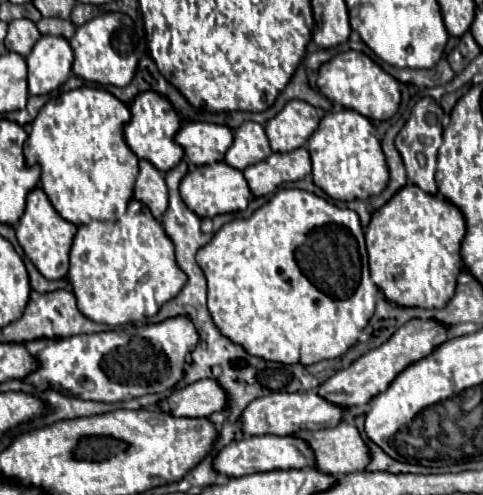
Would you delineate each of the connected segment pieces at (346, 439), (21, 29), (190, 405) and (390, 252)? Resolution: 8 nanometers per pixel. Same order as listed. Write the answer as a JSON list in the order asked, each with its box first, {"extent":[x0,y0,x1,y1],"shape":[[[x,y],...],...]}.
[{"extent":[298,424,370,476],"shape":[[[338,424],[316,432],[298,432],[316,452],[316,468],[332,476],[362,472],[370,464],[370,448],[354,424]]]},{"extent":[4,18,42,56],"shape":[[[20,18],[20,20],[12,20],[8,24],[8,36],[4,40],[6,48],[10,52],[16,52],[20,56],[28,56],[28,52],[32,50],[32,46],[36,44],[36,40],[42,34],[38,32],[36,24],[28,18]]]},{"extent":[160,378,228,416],"shape":[[[206,378],[172,392],[172,396],[162,400],[160,406],[172,416],[210,416],[212,412],[220,412],[228,406],[228,394],[218,380]]]},{"extent":[366,184,466,308],"shape":[[[406,184],[372,214],[366,228],[372,280],[394,304],[442,308],[456,292],[456,278],[462,266],[460,244],[464,234],[466,222],[460,208],[442,196]]]}]

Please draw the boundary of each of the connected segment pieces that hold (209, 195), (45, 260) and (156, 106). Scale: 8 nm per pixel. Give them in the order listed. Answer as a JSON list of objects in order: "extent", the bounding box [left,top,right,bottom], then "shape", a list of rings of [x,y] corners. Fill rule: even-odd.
[{"extent":[180,162,252,218],"shape":[[[210,162],[204,166],[194,166],[180,182],[180,194],[186,206],[198,214],[200,218],[216,216],[216,214],[226,214],[226,212],[236,212],[236,210],[246,210],[252,192],[248,188],[248,182],[244,174],[226,162]]]},{"extent":[16,186,76,280],"shape":[[[36,186],[28,194],[26,210],[16,224],[16,236],[18,236],[18,242],[24,248],[26,256],[34,262],[34,266],[40,270],[40,274],[44,278],[58,280],[58,278],[64,278],[68,274],[68,252],[70,252],[70,244],[72,244],[74,234],[76,234],[76,226],[72,222],[64,220],[54,210],[54,206],[46,198],[44,190],[40,186]]]},{"extent":[124,92,184,172],"shape":[[[140,92],[130,104],[130,112],[132,118],[124,128],[124,138],[126,144],[132,148],[132,152],[138,158],[152,162],[160,172],[168,172],[168,168],[174,168],[182,160],[184,150],[174,140],[180,128],[180,116],[170,104],[170,100],[160,96],[158,92]]]}]

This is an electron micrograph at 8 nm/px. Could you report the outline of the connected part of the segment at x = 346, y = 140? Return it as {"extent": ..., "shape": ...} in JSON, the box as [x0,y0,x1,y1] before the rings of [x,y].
{"extent":[306,110,388,200],"shape":[[[356,110],[328,112],[320,120],[318,130],[308,138],[306,148],[312,158],[314,184],[334,200],[366,200],[368,196],[382,192],[384,184],[388,184],[388,166],[376,138],[376,128]]]}

